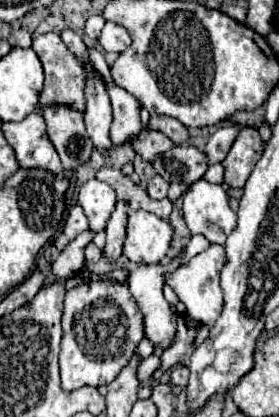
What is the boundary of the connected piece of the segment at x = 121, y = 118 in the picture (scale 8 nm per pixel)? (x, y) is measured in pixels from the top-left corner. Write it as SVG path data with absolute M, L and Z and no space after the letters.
M114 85L108 87L110 105L114 111L114 121L110 129L110 139L114 145L124 145L130 137L142 131L140 123L140 103L126 89Z

